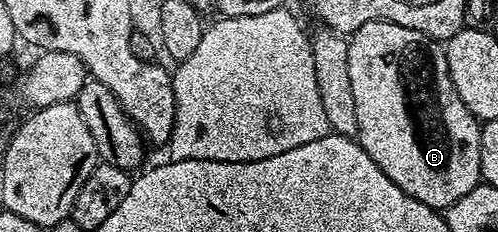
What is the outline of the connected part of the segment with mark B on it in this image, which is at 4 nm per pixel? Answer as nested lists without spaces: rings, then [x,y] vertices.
[[[388,21],[365,23],[349,37],[349,80],[353,86],[353,100],[357,106],[359,145],[369,155],[369,159],[373,159],[373,163],[377,163],[377,167],[381,167],[381,171],[385,171],[385,175],[389,175],[389,179],[393,179],[393,183],[397,183],[397,187],[405,191],[405,195],[425,203],[433,210],[445,211],[453,203],[457,203],[457,199],[469,195],[469,191],[473,191],[481,184],[481,139],[479,138],[481,122],[478,117],[471,114],[469,107],[465,107],[465,103],[461,103],[461,95],[457,95],[457,87],[453,87],[453,79],[449,75],[447,54],[440,42],[434,41],[429,35],[421,35],[421,31],[413,31],[397,23]]]

